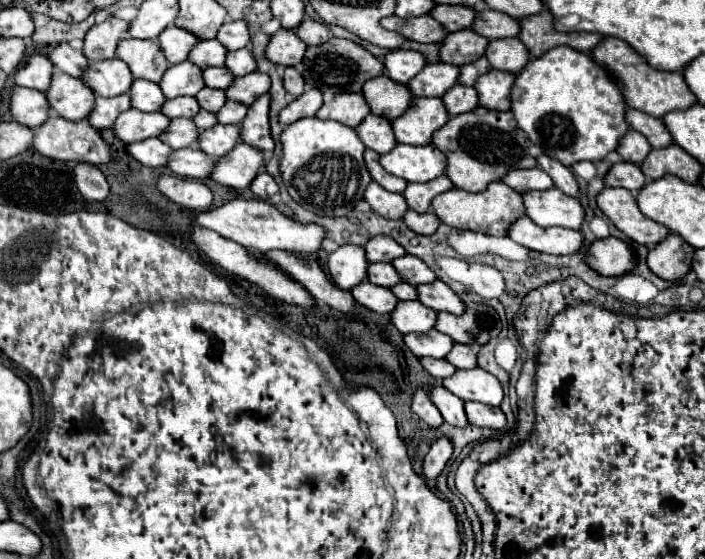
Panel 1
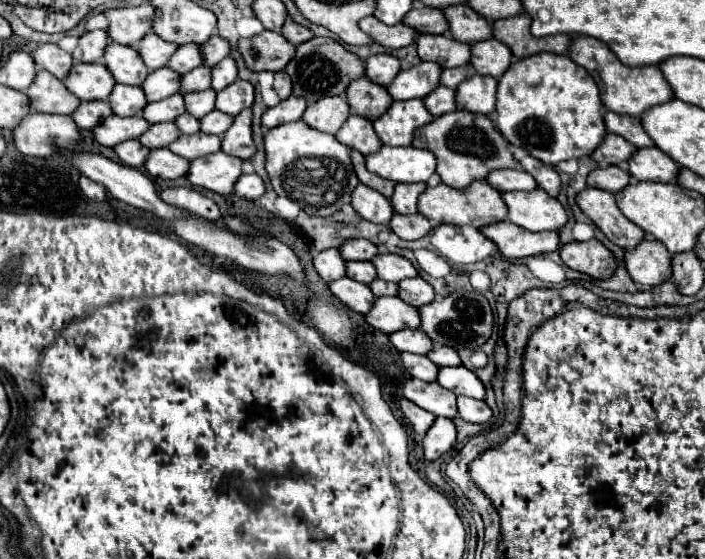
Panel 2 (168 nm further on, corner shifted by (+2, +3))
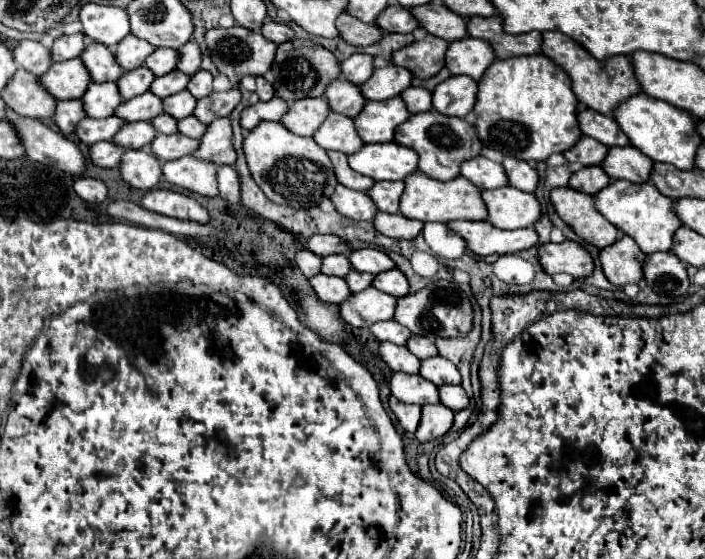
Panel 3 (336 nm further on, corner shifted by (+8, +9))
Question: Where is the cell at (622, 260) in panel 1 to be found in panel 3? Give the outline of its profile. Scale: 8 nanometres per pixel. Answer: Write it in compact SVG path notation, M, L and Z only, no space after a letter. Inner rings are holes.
M577 241L539 245L539 263L549 273L569 273L571 277L589 277L595 269L593 257Z

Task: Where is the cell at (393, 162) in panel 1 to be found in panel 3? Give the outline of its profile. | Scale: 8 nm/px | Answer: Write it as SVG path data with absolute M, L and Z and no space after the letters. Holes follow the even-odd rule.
M395 141L391 143L373 143L373 145L363 145L361 151L349 155L349 165L351 169L355 169L357 173L361 175L367 175L367 177L373 177L375 181L397 181L397 179L405 179L409 177L411 173L417 171L417 163L419 163L419 157L413 149L407 149Z

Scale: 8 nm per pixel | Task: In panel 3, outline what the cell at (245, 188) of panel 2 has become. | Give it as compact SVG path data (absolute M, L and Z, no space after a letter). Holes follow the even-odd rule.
M221 165L217 169L217 181L219 195L231 203L239 203L239 173L235 173L235 167Z

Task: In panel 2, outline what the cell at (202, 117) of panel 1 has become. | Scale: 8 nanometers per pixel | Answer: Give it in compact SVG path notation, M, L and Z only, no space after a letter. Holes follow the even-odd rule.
M185 113L179 115L173 123L177 125L177 129L179 129L183 135L193 135L193 133L199 131L199 119L193 119L191 115L185 115Z

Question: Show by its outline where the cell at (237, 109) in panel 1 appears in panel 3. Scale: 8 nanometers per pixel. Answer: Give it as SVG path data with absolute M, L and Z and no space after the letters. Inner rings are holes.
M189 115L189 117L185 117L185 119L179 121L179 133L187 135L187 137L199 139L199 137L203 137L205 129L207 129L207 125L203 125L195 115Z

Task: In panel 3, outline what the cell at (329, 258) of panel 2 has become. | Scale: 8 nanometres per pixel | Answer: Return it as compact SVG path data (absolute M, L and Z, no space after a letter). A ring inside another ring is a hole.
M303 249L297 253L297 267L307 275L307 277L315 277L321 273L321 257L311 253L309 249Z

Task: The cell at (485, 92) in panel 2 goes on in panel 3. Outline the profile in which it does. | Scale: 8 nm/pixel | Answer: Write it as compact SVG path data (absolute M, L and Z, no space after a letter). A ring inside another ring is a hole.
M451 75L433 91L433 109L445 115L465 117L475 105L477 81L467 75Z

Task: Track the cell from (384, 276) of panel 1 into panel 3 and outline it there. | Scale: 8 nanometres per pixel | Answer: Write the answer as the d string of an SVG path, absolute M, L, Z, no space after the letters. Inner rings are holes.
M327 255L323 257L323 269L325 275L337 275L337 277L347 277L351 271L351 261L347 255Z

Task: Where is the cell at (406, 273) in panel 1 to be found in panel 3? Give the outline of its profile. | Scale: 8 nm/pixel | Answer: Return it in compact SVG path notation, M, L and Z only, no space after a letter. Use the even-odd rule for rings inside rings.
M359 249L359 251L351 251L349 253L349 261L353 265L353 269L357 271L365 271L365 273L373 273L379 275L383 271L389 271L395 267L395 261L381 249Z

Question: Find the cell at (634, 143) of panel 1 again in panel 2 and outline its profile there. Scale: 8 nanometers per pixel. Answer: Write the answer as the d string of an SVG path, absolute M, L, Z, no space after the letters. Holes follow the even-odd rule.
M605 135L603 143L593 151L591 159L597 161L599 165L625 165L625 161L635 153L635 147L629 147L619 135Z

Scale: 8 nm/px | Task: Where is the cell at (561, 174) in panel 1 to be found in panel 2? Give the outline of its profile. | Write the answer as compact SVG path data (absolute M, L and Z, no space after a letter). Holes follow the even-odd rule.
M531 155L521 157L519 165L523 167L523 171L527 171L537 181L537 187L541 187L551 197L557 197L557 193L561 189L561 179L553 167L547 167L539 159L533 159Z

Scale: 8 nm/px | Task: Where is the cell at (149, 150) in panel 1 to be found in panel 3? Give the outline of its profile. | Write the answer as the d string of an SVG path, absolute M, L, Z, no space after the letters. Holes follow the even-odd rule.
M101 141L91 147L91 161L99 167L117 167L123 153L125 149L121 145L115 145L113 141Z

